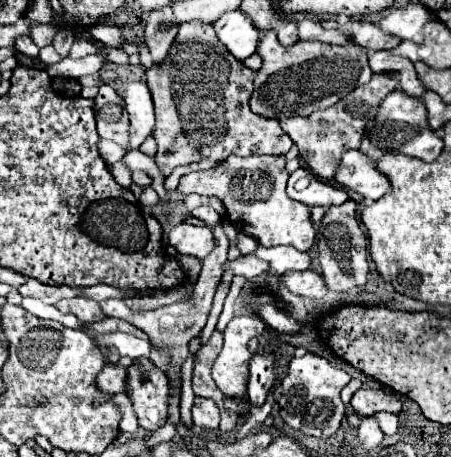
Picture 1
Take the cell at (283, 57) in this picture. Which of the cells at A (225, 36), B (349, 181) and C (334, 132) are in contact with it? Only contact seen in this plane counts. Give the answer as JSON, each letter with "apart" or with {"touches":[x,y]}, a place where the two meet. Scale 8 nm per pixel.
{"A":{"touches":[257,42]},"B":"apart","C":{"touches":[330,106]}}

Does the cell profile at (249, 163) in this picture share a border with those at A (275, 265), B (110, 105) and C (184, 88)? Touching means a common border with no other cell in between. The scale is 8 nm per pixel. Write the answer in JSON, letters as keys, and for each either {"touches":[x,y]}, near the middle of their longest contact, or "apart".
{"A":{"touches":[284,245]},"B":"apart","C":{"touches":[249,155]}}

